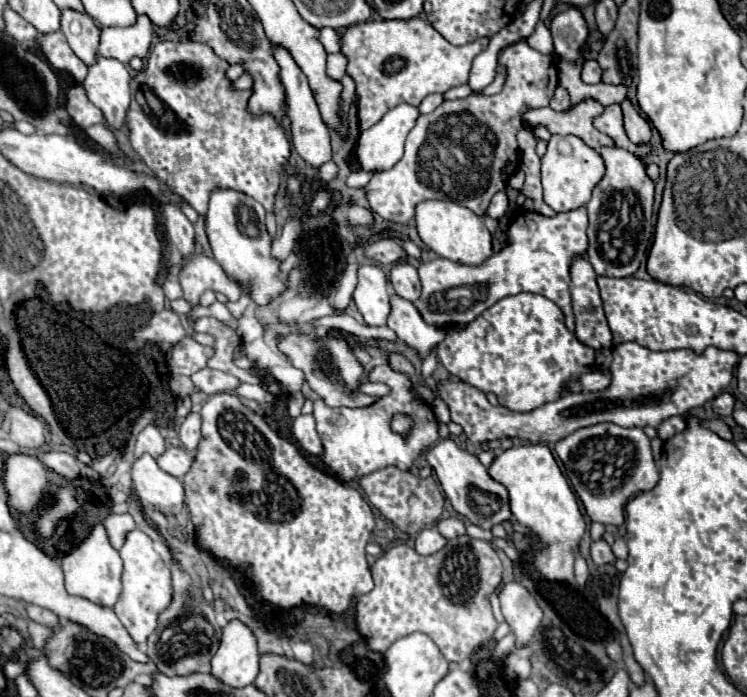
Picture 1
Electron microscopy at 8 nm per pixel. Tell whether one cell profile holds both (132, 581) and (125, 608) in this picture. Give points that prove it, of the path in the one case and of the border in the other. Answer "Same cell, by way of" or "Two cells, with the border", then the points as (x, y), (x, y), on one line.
Same cell, by way of (132, 595)

